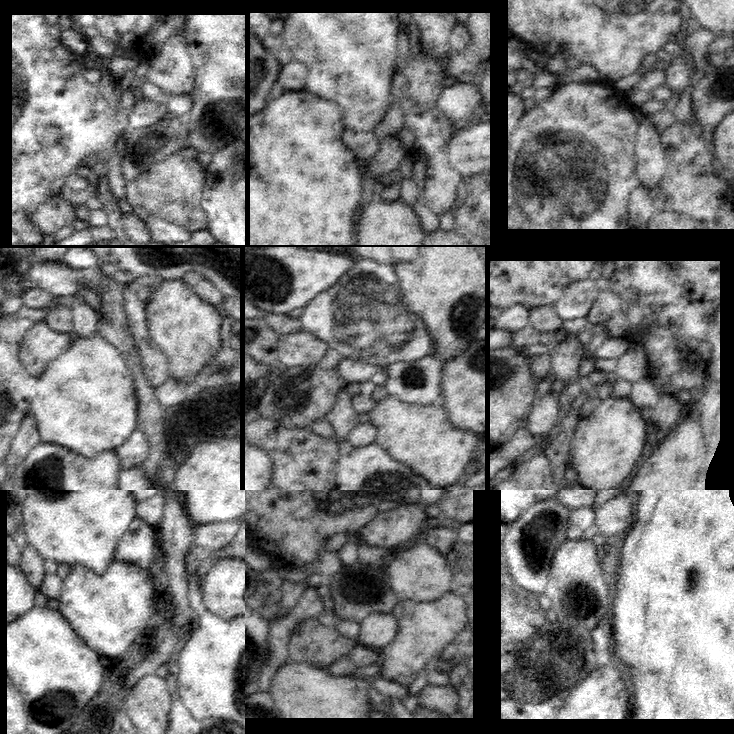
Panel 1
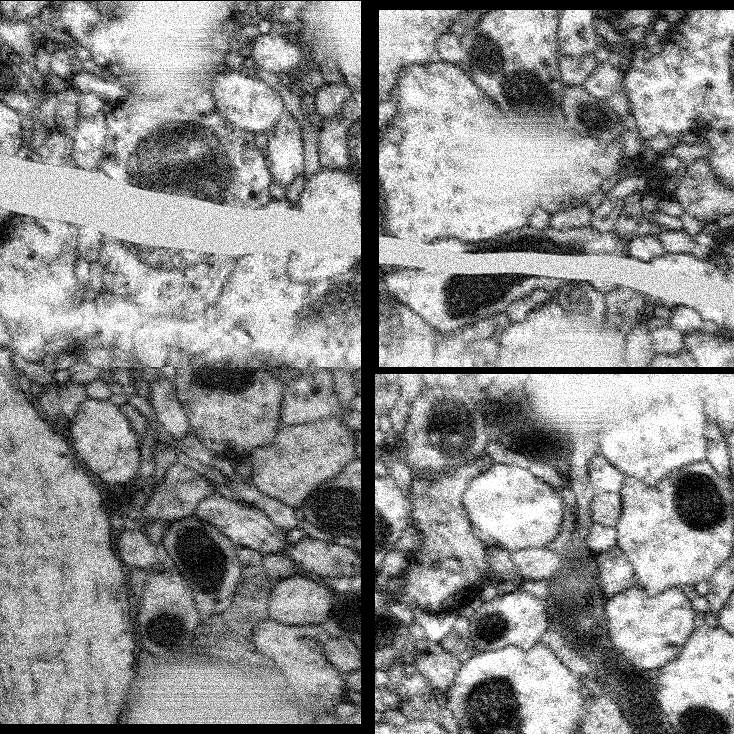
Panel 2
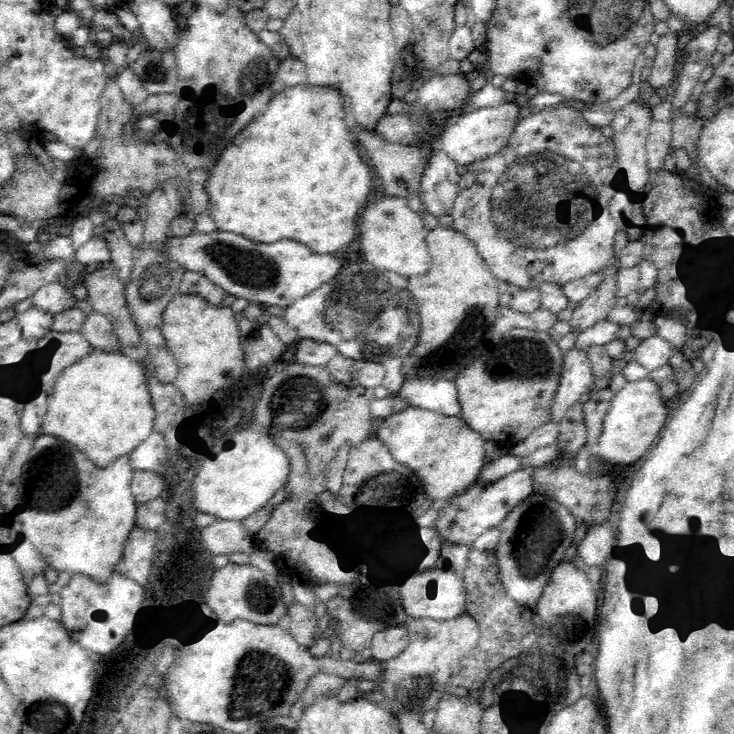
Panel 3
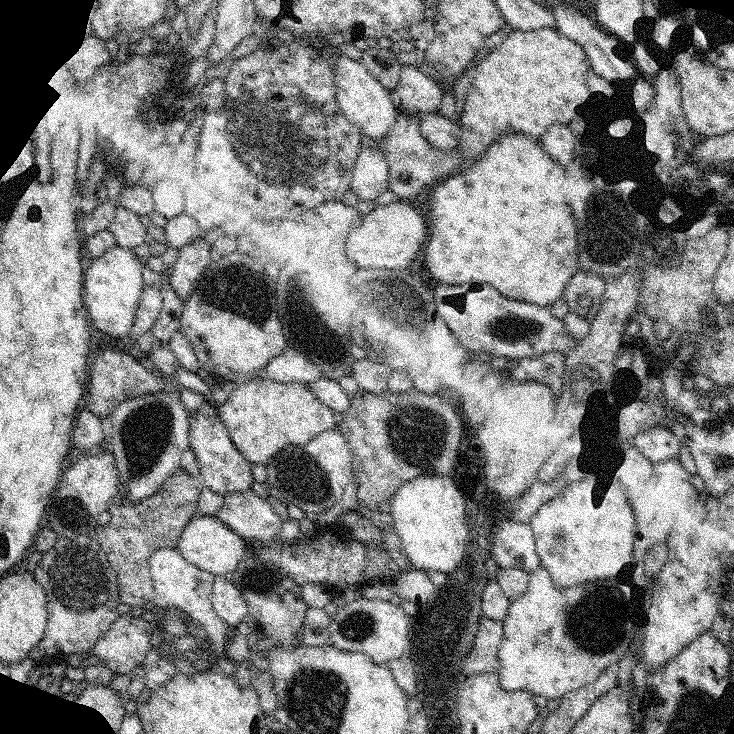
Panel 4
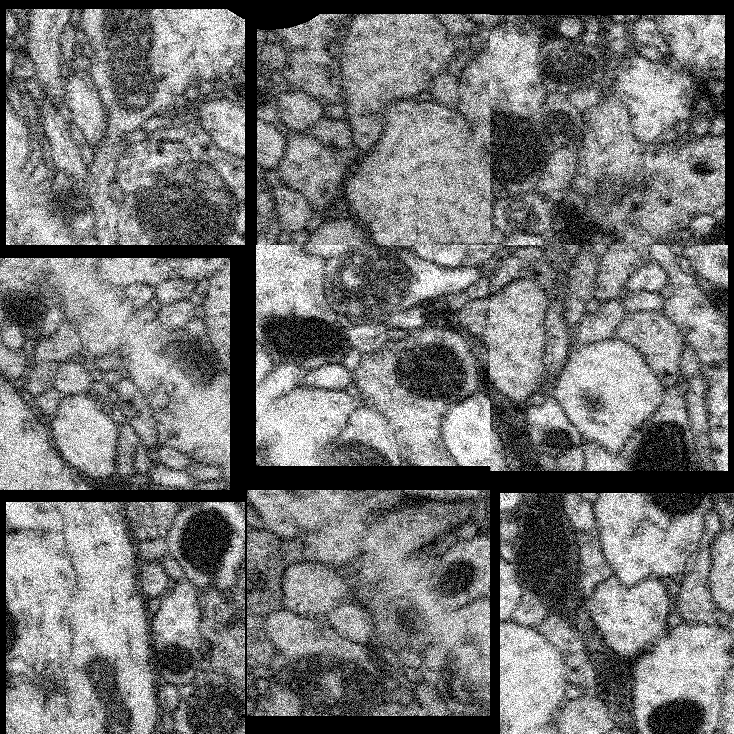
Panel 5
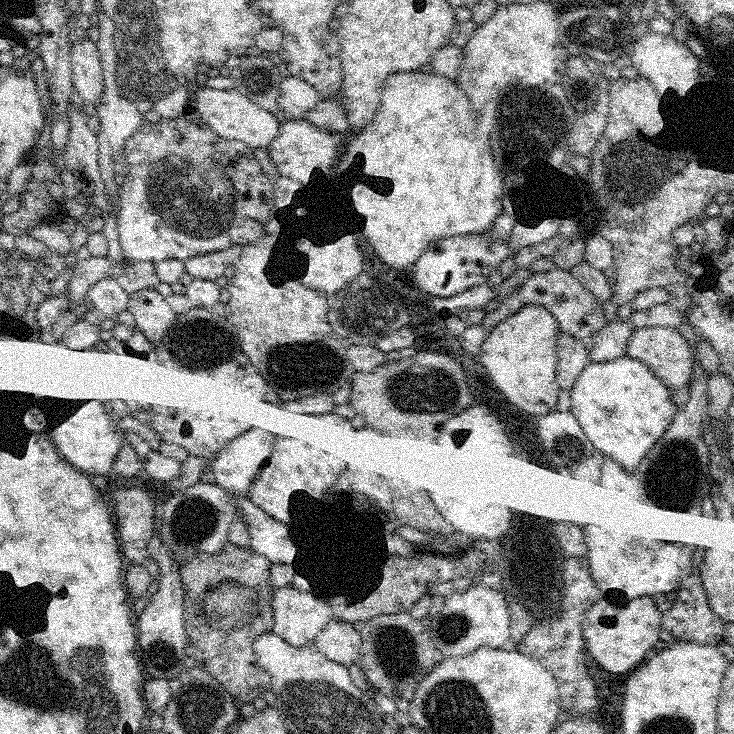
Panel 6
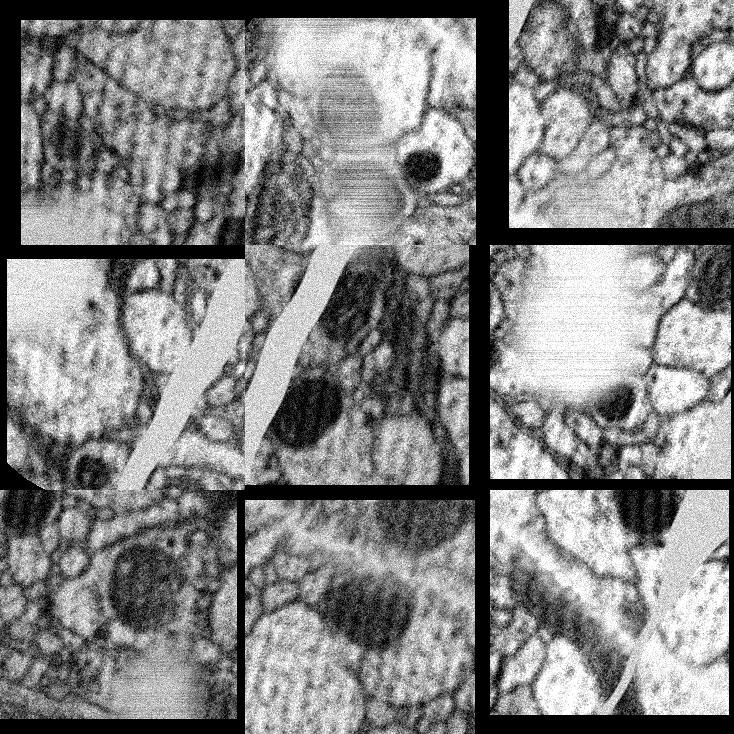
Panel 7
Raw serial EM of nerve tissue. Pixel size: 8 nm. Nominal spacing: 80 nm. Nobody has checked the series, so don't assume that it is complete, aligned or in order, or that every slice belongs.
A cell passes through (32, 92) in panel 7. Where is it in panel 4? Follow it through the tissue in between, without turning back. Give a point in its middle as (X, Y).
(415, 165)

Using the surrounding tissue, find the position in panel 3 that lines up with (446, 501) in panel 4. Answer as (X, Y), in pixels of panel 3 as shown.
(244, 448)

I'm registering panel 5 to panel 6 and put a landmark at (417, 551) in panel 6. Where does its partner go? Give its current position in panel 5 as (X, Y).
(416, 503)

